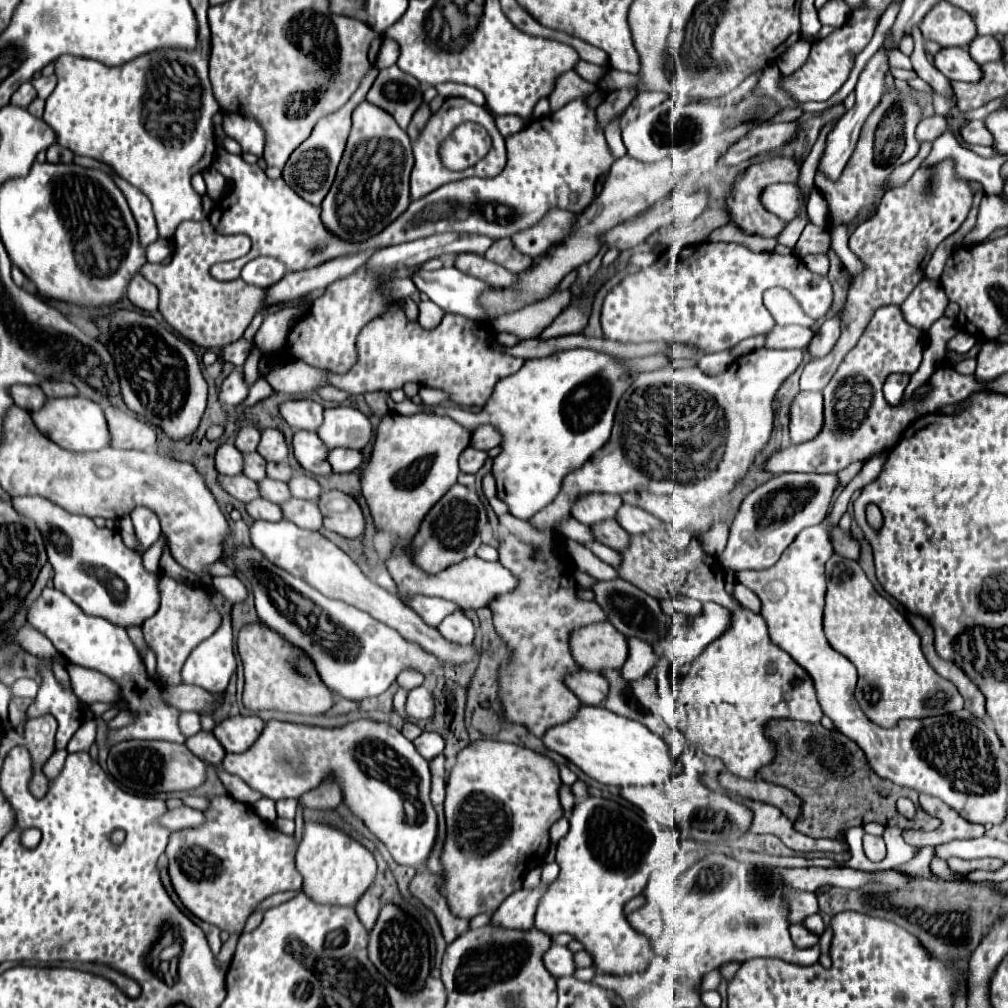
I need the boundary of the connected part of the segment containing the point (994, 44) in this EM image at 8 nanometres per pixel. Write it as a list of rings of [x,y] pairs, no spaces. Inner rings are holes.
[[[977,36],[977,38],[973,38],[971,44],[969,44],[969,48],[967,48],[967,52],[979,64],[993,62],[993,60],[999,60],[1003,56],[1001,44],[993,36]]]

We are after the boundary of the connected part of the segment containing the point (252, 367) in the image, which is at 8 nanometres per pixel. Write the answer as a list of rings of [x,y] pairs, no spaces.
[[[257,348],[255,350],[255,354],[247,360],[247,364],[243,366],[243,374],[245,374],[245,378],[247,378],[247,384],[253,384],[255,382],[255,378],[259,376],[259,372],[257,372],[257,364],[259,364],[259,358],[261,358],[263,354],[261,354],[261,350]]]

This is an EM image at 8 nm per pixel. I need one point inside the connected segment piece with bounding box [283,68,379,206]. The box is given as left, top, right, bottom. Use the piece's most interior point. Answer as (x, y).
(310, 171)

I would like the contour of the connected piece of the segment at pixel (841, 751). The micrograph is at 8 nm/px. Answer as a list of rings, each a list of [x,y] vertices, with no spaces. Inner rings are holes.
[[[769,720],[765,726],[765,736],[779,746],[775,760],[763,766],[757,774],[759,778],[787,786],[801,798],[801,814],[793,822],[795,830],[811,838],[835,838],[843,834],[849,826],[863,826],[867,822],[879,822],[883,826],[901,826],[901,828],[919,828],[935,830],[939,820],[929,816],[917,800],[917,792],[911,788],[897,786],[889,780],[879,778],[865,762],[863,750],[849,738],[843,738],[837,730],[825,730],[821,724],[807,724],[799,720]],[[877,786],[891,790],[891,796],[883,798],[877,794]],[[907,796],[915,802],[915,818],[903,818],[895,802],[897,798]]]

